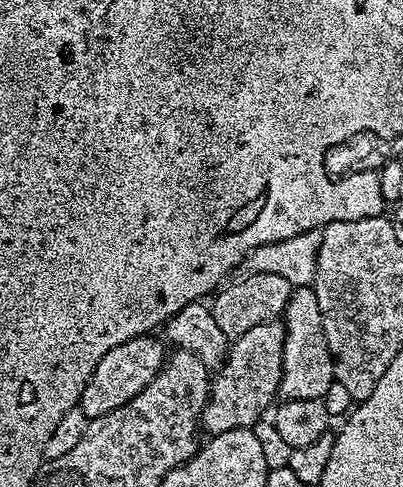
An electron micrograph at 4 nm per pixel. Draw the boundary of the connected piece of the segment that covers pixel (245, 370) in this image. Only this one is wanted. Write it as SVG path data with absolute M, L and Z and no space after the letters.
M280 320L259 323L259 327L251 327L247 335L235 338L225 364L212 374L209 383L209 401L201 413L200 424L206 434L250 428L270 412L279 397L277 388L283 375L284 342L285 326Z

